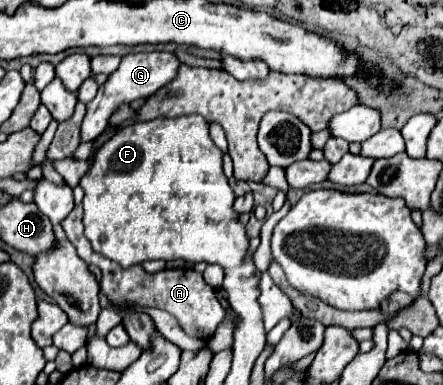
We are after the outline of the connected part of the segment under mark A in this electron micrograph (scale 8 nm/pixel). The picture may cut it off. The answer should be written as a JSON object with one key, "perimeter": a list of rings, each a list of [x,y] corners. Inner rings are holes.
{"perimeter":[[[80,186],[74,188],[74,200],[76,206],[74,210],[68,214],[68,218],[62,222],[62,228],[66,230],[68,240],[74,244],[74,248],[78,250],[78,256],[88,262],[94,264],[102,270],[102,278],[100,278],[100,290],[106,296],[110,306],[120,306],[120,304],[138,304],[142,308],[160,308],[166,310],[168,314],[172,314],[178,324],[182,326],[182,330],[188,336],[194,338],[212,338],[216,334],[218,324],[224,322],[226,318],[226,310],[220,304],[220,300],[216,298],[216,288],[212,288],[210,284],[206,284],[206,280],[202,278],[200,272],[194,270],[160,270],[156,274],[148,274],[144,272],[142,266],[132,266],[132,268],[120,268],[116,262],[96,254],[92,250],[92,246],[88,244],[88,240],[82,234],[82,200],[84,192]]]}

